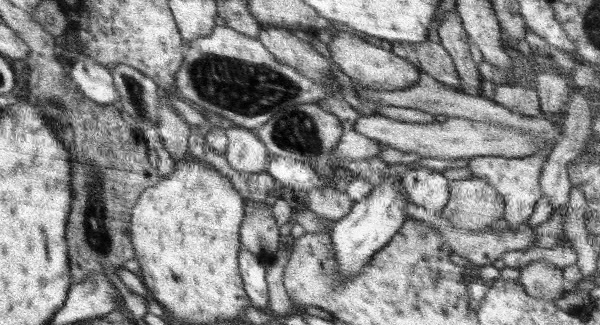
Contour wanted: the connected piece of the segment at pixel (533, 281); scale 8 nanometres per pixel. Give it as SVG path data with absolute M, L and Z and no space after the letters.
M534 262L526 266L521 270L518 282L530 296L549 301L560 298L568 289L563 270L548 262Z

